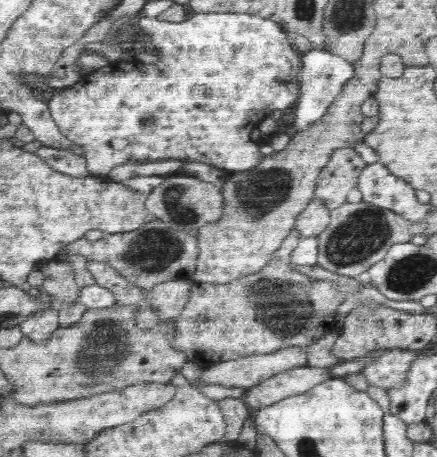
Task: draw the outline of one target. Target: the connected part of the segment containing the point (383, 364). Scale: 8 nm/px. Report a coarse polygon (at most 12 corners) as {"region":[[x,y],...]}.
{"region":[[408,349],[384,350],[361,372],[387,391],[405,382],[416,359]]}

